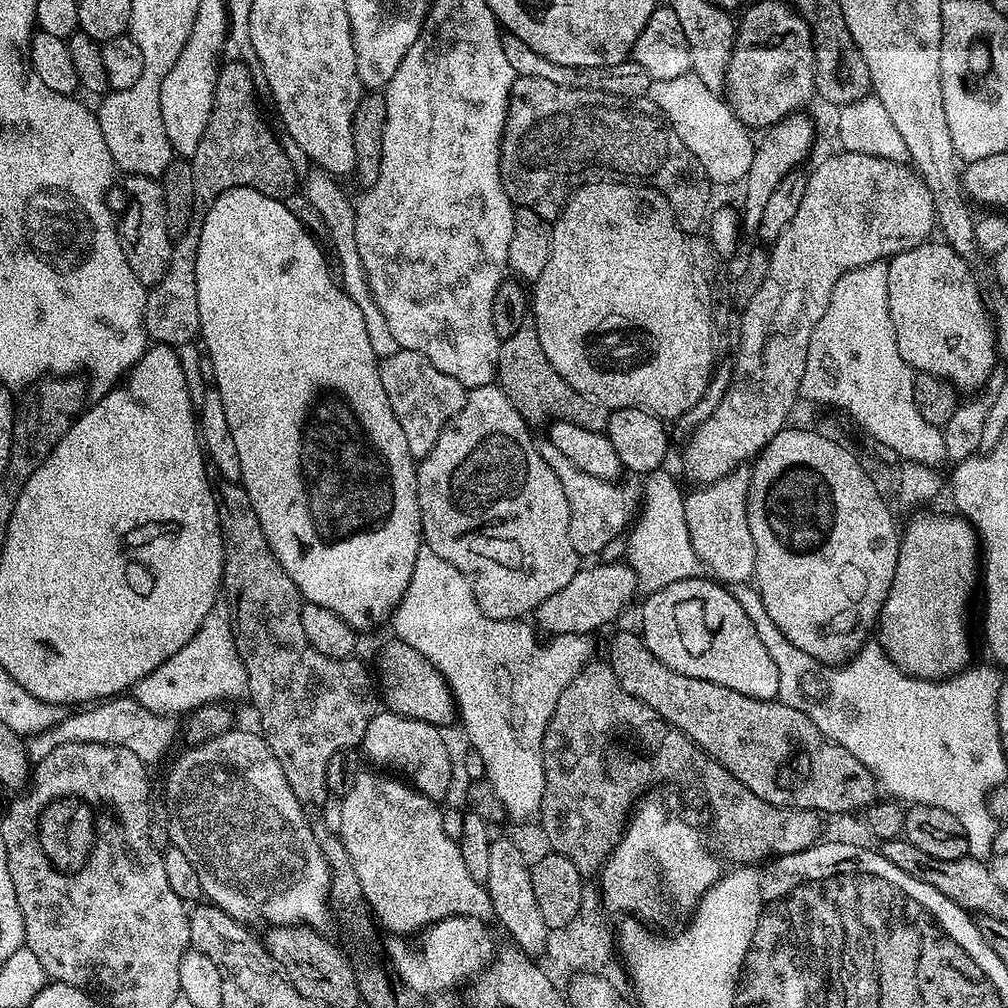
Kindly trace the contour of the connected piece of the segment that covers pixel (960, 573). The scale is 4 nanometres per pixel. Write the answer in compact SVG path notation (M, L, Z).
M916 510L900 537L898 566L890 594L880 611L878 643L901 670L923 680L939 680L963 672L973 663L972 636L968 633L968 607L972 595L978 592L978 577L982 572L980 538L976 529L959 514L943 516L940 512Z

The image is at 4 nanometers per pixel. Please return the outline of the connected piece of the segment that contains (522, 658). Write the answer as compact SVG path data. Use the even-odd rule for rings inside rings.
M421 546L418 550L418 558L414 562L414 572L410 574L410 584L406 586L406 594L400 599L400 605L396 607L395 612L390 617L390 628L396 631L393 632L395 639L406 642L414 650L418 650L419 654L428 659L448 681L449 690L452 691L452 696L455 700L459 723L464 723L464 732L468 735L469 742L472 743L469 744L471 751L476 752L482 758L484 775L488 783L491 784L494 794L498 794L498 798L502 798L502 806L509 821L535 821L539 817L540 807L542 806L542 794L544 793L542 742L546 734L546 726L550 722L550 714L554 714L554 706L558 702L558 698L562 698L562 690L566 690L566 686L570 681L587 666L589 660L593 659L594 656L591 639L588 636L562 634L561 636L552 636L549 639L549 644L540 644L539 638L541 639L541 637L538 635L537 629L531 623L529 623L530 625L528 623L529 621L524 618L518 620L486 618L486 614L482 614L482 610L474 598L471 582L457 568L450 566L450 562L438 558L438 554L434 554L434 550L430 550L427 546Z

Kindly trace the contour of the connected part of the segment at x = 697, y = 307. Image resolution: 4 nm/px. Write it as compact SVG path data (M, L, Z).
M600 178L597 184L585 182L568 198L568 203L560 211L551 225L552 245L550 258L546 258L546 267L534 282L536 289L530 292L530 320L536 326L538 342L542 342L542 350L546 358L550 358L550 366L558 370L558 374L574 390L583 396L589 396L605 408L637 408L654 414L659 420L673 422L688 410L702 396L706 384L710 382L714 369L712 360L712 324L714 317L708 307L700 300L700 293L696 291L696 281L692 275L692 263L688 253L686 233L676 224L670 206L659 194L652 194L648 204L640 204L631 183L611 184L611 179Z

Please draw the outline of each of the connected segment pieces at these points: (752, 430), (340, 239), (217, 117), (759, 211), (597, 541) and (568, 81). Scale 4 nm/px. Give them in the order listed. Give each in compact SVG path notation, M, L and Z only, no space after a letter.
M841 152L823 163L822 166L812 168L807 173L807 178L806 194L802 198L797 212L794 213L794 218L790 218L790 226L786 226L786 230L782 230L780 237L771 245L768 269L766 270L766 278L762 282L762 287L758 289L758 294L754 294L754 298L750 298L747 304L743 305L742 312L744 312L744 317L740 320L740 345L736 348L736 356L734 355L733 376L729 389L726 390L725 397L718 404L718 408L714 410L714 414L710 414L692 432L692 435L689 436L683 445L683 448L685 447L684 472L690 479L696 480L692 482L695 482L697 485L703 486L714 482L718 478L722 478L726 474L730 474L735 468L741 467L747 461L744 460L747 456L749 458L759 456L760 451L770 442L770 438L774 438L774 434L778 434L786 427L788 415L800 392L800 383L802 382L803 371L806 369L807 347L810 345L811 335L814 333L815 326L821 321L822 314L825 314L826 308L830 304L830 296L833 294L838 280L844 274L852 272L856 268L866 267L870 263L887 261L889 258L897 256L900 252L905 252L914 246L925 243L931 237L928 235L931 234L932 228L935 229L937 227L936 207L934 206L932 191L926 186L926 182L921 178L915 167L909 166L907 163L891 160L890 158L874 158L870 152Z
M312 166L309 167L308 177L303 177L302 192L308 199L308 204L320 215L320 220L324 223L324 228L328 231L328 236L332 239L332 248L336 251L336 260L340 263L338 268L338 283L344 292L358 306L358 311L362 314L362 319L366 321L366 334L370 338L370 347L378 358L383 358L400 351L398 342L394 342L394 334L390 334L390 325L386 318L382 318L382 310L374 302L370 294L370 286L366 282L366 270L362 266L362 258L358 258L358 242L354 239L354 218L356 217L356 205L353 197L348 197L340 189L341 184L337 177L330 175L326 170Z
M240 60L221 63L218 82L214 90L212 113L206 126L206 134L202 134L202 142L198 142L198 150L190 158L194 170L194 214L186 234L173 243L170 266L159 284L148 292L144 306L144 331L157 344L181 346L197 339L200 331L198 318L198 278L196 277L196 259L198 258L198 242L202 234L202 222L210 210L210 206L226 190L231 188L253 188L275 200L287 201L292 191L297 191L298 176L290 157L284 153L282 145L276 141L274 133L268 129L263 118L260 117L260 108L256 105L256 84L252 81L252 72Z
M802 112L792 113L786 119L780 120L763 133L764 138L757 143L754 159L750 162L750 170L744 179L744 200L740 205L741 231L755 235L762 222L763 211L766 210L767 200L774 194L774 187L786 176L795 171L800 163L807 161L812 145L813 124L811 119Z
M546 438L537 443L536 449L538 454L542 454L546 466L550 466L554 474L558 474L562 490L566 490L566 502L570 502L570 542L574 542L574 550L582 558L602 551L620 531L625 531L629 523L628 504L624 501L623 490L619 488L621 485L610 480L594 478L594 474L586 474L586 470L578 470L578 466L569 462Z
M507 34L501 35L502 54L510 61L510 66L514 66L517 77L526 78L546 78L546 82L558 82L558 86L570 86L578 90L598 90L611 96L620 96L624 100L642 100L647 97L648 88L652 85L652 76L646 74L642 66L634 59L623 60L621 64L614 66L558 66L558 62L550 62L550 58L542 58L542 54L537 54L522 42L522 38L514 38Z

